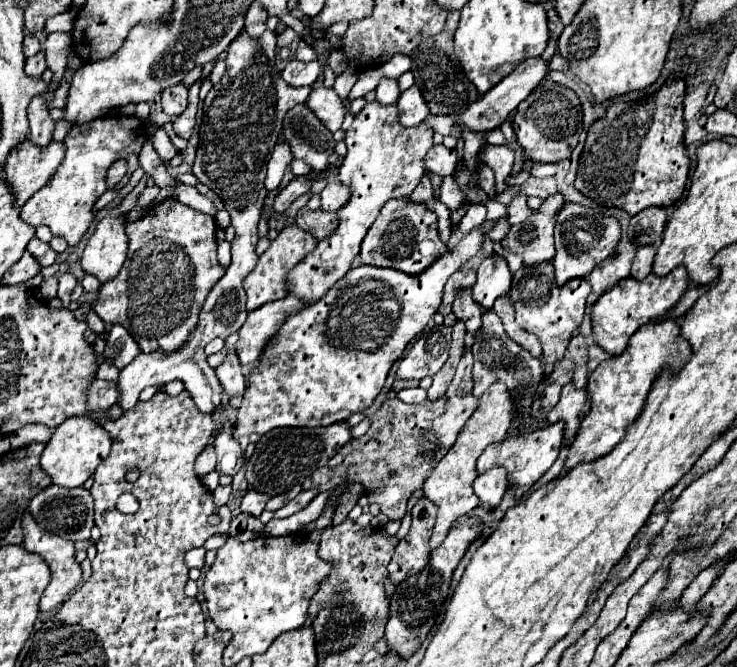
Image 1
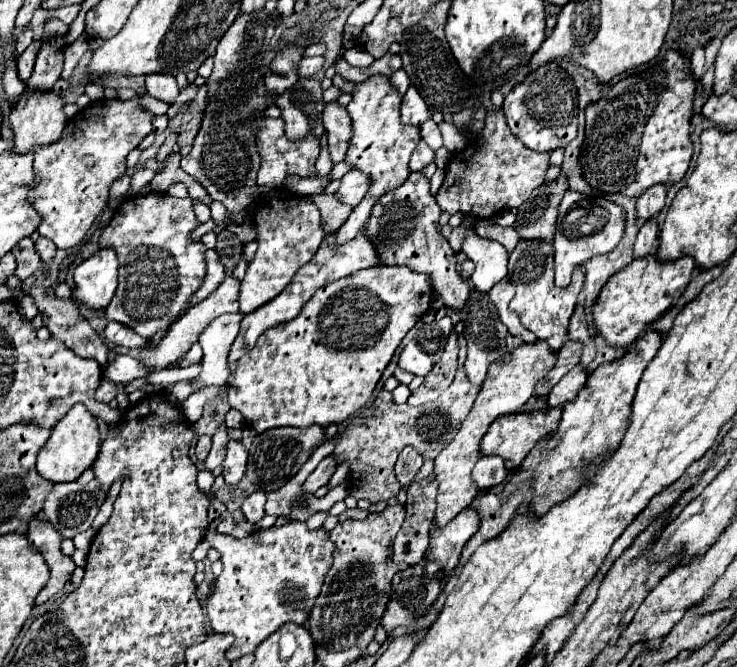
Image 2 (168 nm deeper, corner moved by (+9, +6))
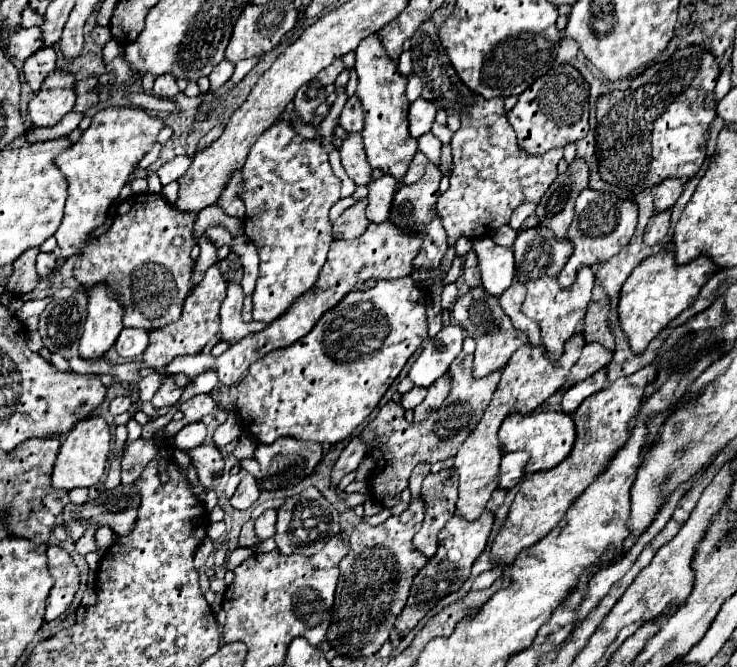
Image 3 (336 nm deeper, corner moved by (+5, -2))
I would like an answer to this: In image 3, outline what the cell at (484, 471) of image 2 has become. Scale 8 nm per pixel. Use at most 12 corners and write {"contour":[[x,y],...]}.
{"contour":[[527,451],[505,453],[501,489],[513,489],[525,475]]}

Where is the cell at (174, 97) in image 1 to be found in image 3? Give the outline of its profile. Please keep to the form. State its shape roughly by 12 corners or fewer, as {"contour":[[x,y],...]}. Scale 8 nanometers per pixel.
{"contour":[[173,75],[157,77],[153,95],[169,99],[179,93]]}

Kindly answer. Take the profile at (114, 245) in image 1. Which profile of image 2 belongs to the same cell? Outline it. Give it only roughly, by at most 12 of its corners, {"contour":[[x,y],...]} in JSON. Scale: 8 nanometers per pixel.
{"contour":[[115,249],[73,269],[77,299],[103,311],[117,289]]}

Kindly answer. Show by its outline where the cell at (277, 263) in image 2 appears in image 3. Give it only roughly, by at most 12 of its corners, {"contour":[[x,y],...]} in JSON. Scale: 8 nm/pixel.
{"contour":[[281,121],[243,165],[253,319],[319,279],[341,199],[325,149]]}

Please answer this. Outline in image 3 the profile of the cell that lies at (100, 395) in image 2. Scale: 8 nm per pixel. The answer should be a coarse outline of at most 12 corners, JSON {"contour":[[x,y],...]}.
{"contour":[[115,397],[109,405],[111,415],[129,411],[129,397]]}

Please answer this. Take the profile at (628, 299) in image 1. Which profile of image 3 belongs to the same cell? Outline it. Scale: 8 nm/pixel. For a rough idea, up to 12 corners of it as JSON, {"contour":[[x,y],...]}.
{"contour":[[671,249],[625,281],[619,319],[631,351],[691,307],[717,267]]}

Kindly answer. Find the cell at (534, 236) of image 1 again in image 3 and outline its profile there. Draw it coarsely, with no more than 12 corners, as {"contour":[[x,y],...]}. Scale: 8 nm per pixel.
{"contour":[[585,159],[569,163],[539,201],[539,223],[567,237],[575,199],[589,183]]}

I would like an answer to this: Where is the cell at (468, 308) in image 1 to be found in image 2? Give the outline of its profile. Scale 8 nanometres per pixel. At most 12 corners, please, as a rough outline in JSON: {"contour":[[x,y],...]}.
{"contour":[[411,173],[363,231],[383,265],[429,273],[445,307],[471,287],[439,231],[429,181]]}

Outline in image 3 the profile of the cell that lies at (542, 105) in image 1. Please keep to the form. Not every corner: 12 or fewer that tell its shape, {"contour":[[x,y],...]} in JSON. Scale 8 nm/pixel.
{"contour":[[559,65],[507,115],[519,147],[543,155],[589,131],[589,85]]}

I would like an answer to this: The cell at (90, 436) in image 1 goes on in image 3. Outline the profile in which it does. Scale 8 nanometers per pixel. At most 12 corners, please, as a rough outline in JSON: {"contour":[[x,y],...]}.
{"contour":[[79,421],[61,443],[51,485],[93,487],[105,471],[111,431]]}

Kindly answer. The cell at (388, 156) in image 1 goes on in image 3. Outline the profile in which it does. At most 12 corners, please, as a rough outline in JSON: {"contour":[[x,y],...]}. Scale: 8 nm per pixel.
{"contour":[[377,33],[357,47],[357,97],[371,167],[397,181],[409,135],[407,77]]}

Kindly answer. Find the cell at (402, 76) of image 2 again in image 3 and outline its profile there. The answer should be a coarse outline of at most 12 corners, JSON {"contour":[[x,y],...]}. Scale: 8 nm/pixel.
{"contour":[[411,75],[407,99],[413,103],[421,95],[421,79]]}

